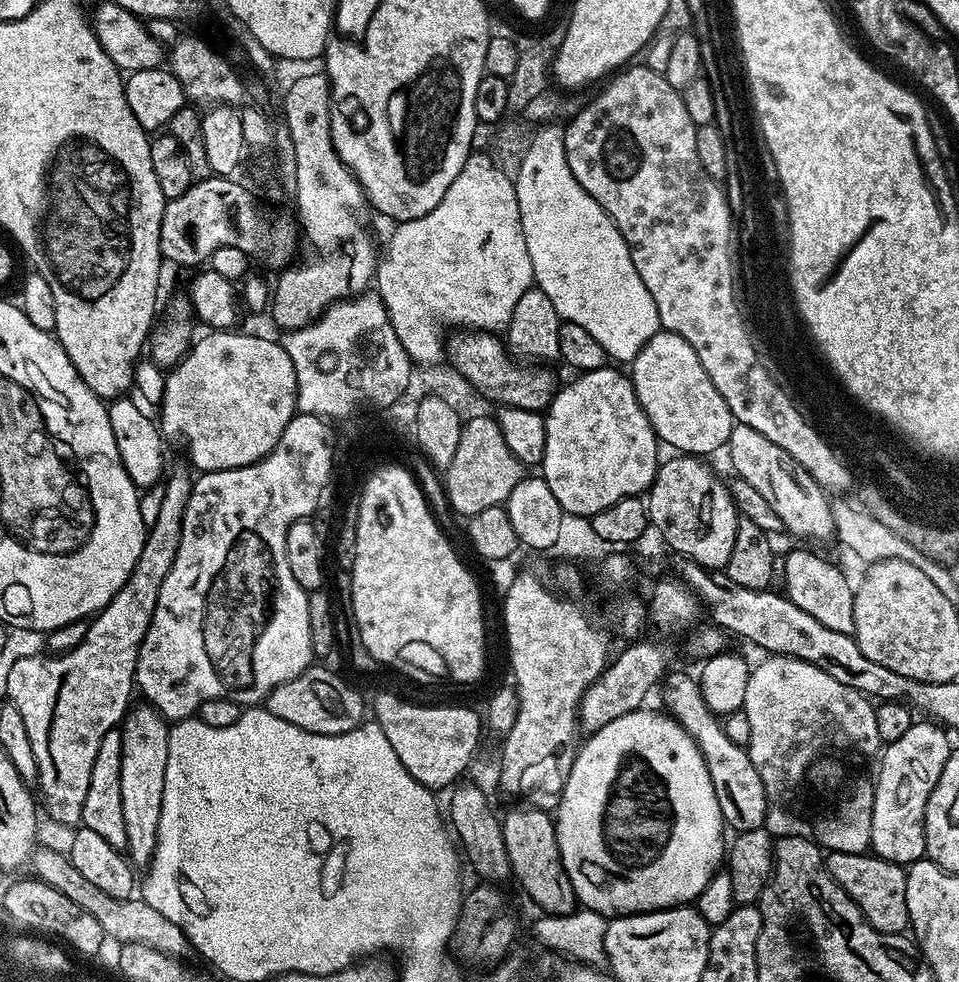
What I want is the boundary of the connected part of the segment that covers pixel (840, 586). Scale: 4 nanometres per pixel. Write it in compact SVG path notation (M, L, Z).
M796 548L786 555L786 572L783 587L788 599L794 602L806 614L818 618L822 626L830 626L830 630L838 630L851 636L854 633L854 588L848 580L828 560L823 560L816 552L807 552L804 548Z

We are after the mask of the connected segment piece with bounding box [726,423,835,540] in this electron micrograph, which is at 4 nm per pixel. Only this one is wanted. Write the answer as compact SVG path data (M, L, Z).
M735 423L726 445L727 452L736 474L766 498L789 533L812 540L824 540L835 533L827 493L786 450L750 426Z

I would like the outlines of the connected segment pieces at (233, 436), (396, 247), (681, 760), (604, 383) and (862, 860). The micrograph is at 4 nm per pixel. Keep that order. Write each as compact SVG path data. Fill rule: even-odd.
M212 330L195 341L188 353L165 375L164 401L158 427L165 437L181 436L188 443L188 456L200 472L217 472L256 464L274 450L278 438L297 415L296 376L287 352L275 339L243 336L237 330Z
M473 151L462 166L458 178L454 178L454 182L450 182L450 190L446 190L442 202L438 202L438 206L434 206L434 210L430 210L430 214L426 214L422 218L397 223L393 228L396 229L392 232L392 241L388 244L388 253L385 256L383 253L382 259L376 265L374 284L378 289L379 296L384 300L386 310L392 317L397 336L401 340L402 346L405 347L406 354L413 362L420 366L439 365L441 363L440 355L443 357L446 352L446 336L445 338L443 336L444 324L460 324L456 326L464 330L507 329L510 314L514 314L514 306L518 306L518 298L522 298L522 294L526 294L526 290L533 287L534 281L532 279L532 267L530 266L530 250L526 250L526 238L522 234L516 185L512 178L498 170L498 166L492 161L492 157L487 151Z
M641 706L635 711L622 714L597 732L587 737L588 741L579 745L576 760L564 783L563 792L559 793L560 809L554 812L556 825L556 841L562 854L562 862L566 866L566 874L576 891L577 901L585 909L605 914L635 914L637 912L659 912L662 908L675 908L695 901L697 896L708 885L710 878L716 874L722 855L726 850L724 832L726 825L724 815L718 806L718 794L714 794L714 782L710 782L710 770L706 768L704 756L700 753L700 746L681 724L663 711L651 712L648 706Z
M605 366L577 375L573 384L568 384L565 388L563 385L557 391L546 409L546 450L542 478L548 483L550 490L554 490L554 498L558 498L561 508L570 514L590 518L606 510L606 506L614 506L614 502L622 498L647 493L662 460L656 431L650 426L638 402L631 379L612 367L616 366Z
M828 852L826 863L829 874L836 879L838 886L858 906L861 914L880 932L903 933L909 927L908 907L906 906L907 871L901 865L883 860L875 854L846 854Z

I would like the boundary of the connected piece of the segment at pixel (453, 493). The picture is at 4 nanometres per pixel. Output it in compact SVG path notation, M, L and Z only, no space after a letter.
M491 415L473 420L463 421L458 438L458 451L454 453L454 462L446 470L448 476L448 500L456 512L461 512L464 518L478 514L479 511L490 507L503 505L510 498L510 490L518 486L520 480L525 479L526 465L514 454L510 454L510 446L506 446L506 438L502 438L502 430L496 425Z

